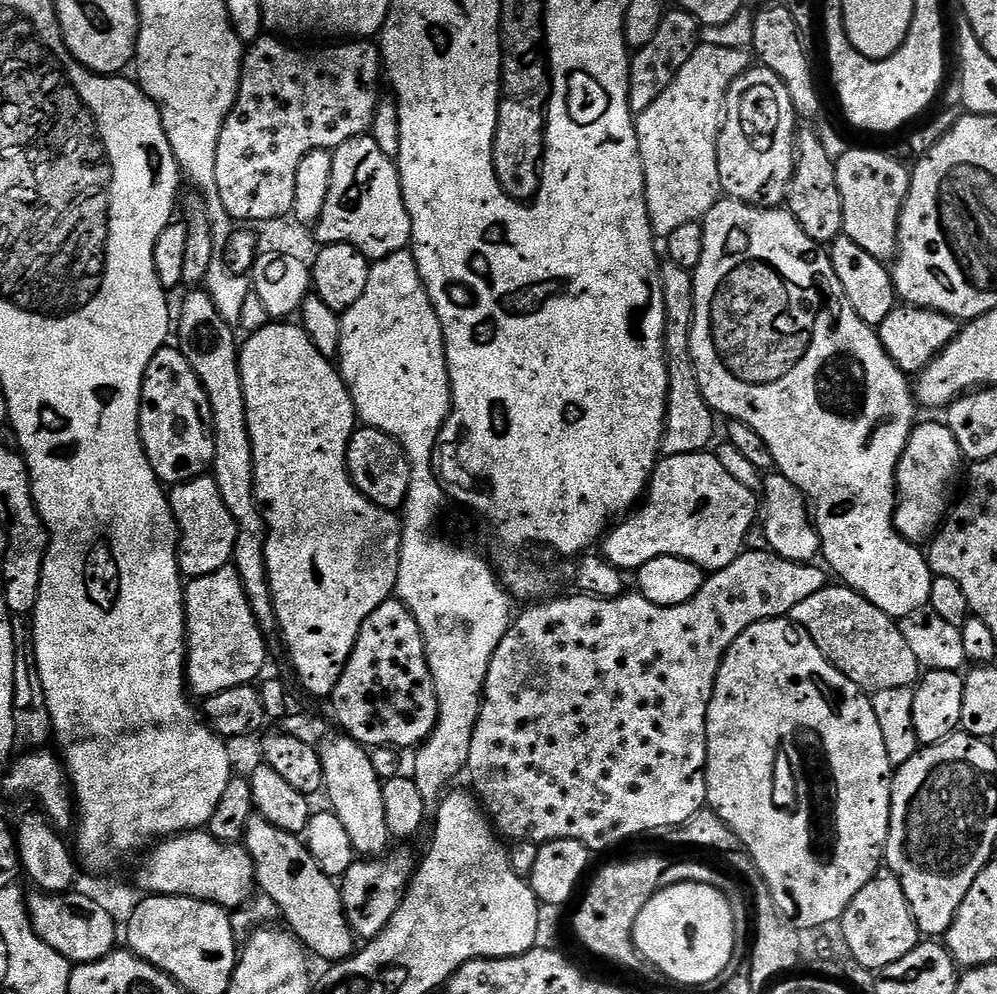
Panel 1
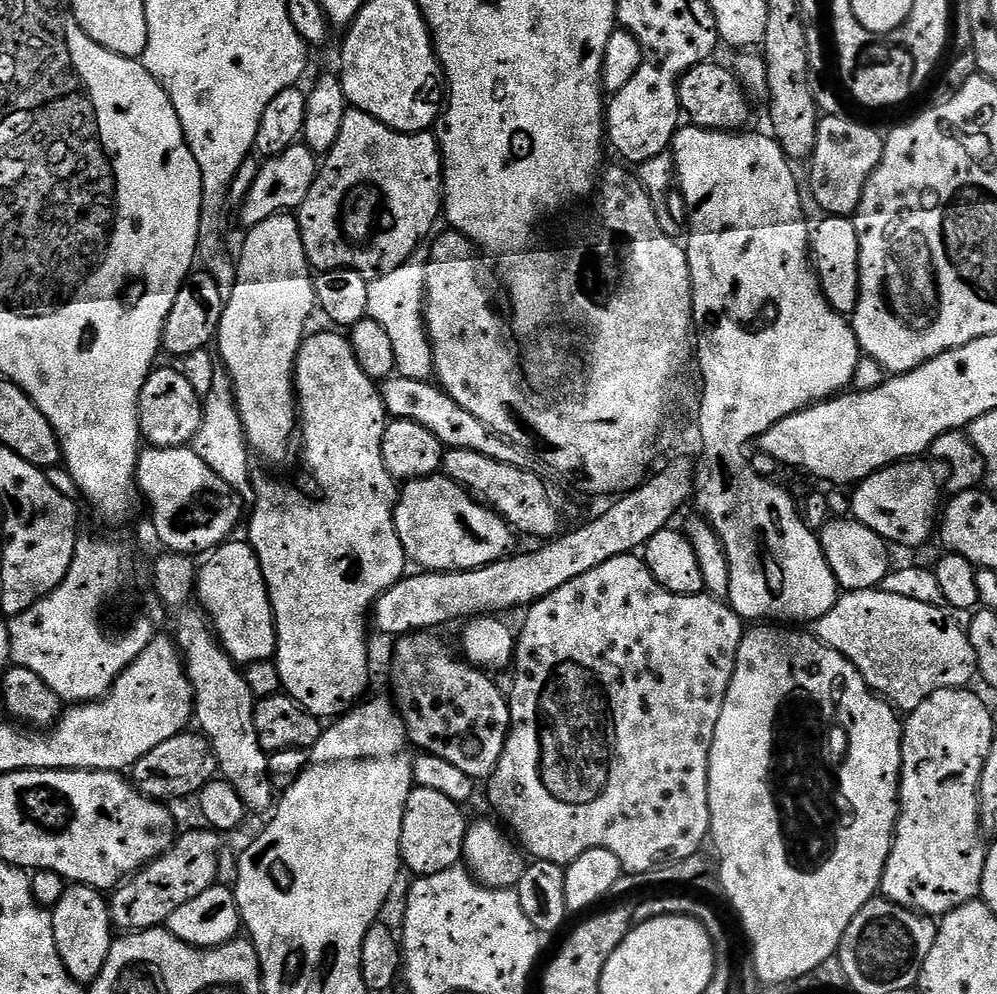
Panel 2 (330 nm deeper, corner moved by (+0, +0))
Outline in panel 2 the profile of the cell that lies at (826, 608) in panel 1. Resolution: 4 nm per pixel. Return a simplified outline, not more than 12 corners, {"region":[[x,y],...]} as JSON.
{"region":[[844,592],[815,621],[907,714],[971,685],[967,631],[935,603]]}

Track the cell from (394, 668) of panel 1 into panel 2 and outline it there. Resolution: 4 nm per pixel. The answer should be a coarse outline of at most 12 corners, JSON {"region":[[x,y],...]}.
{"region":[[425,630],[395,641],[391,699],[421,753],[480,782],[512,725],[487,671]]}

